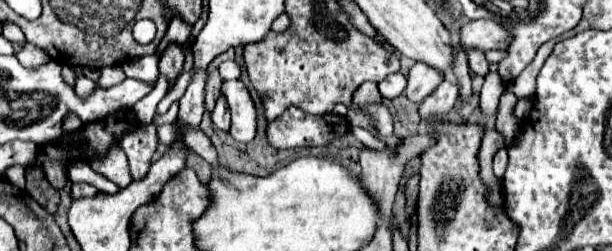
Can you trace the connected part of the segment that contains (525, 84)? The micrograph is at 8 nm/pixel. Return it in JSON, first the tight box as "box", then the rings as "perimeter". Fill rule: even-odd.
{"box":[508,40,558,98],"perimeter":[[[548,40],[548,42],[544,42],[544,44],[540,46],[536,58],[532,60],[532,64],[528,64],[528,66],[524,68],[524,72],[516,78],[516,82],[510,82],[508,90],[514,92],[516,98],[530,98],[530,96],[534,96],[534,92],[536,92],[536,76],[538,76],[540,68],[544,66],[546,58],[550,56],[552,48],[556,46],[556,42],[558,42],[558,40]]]}

